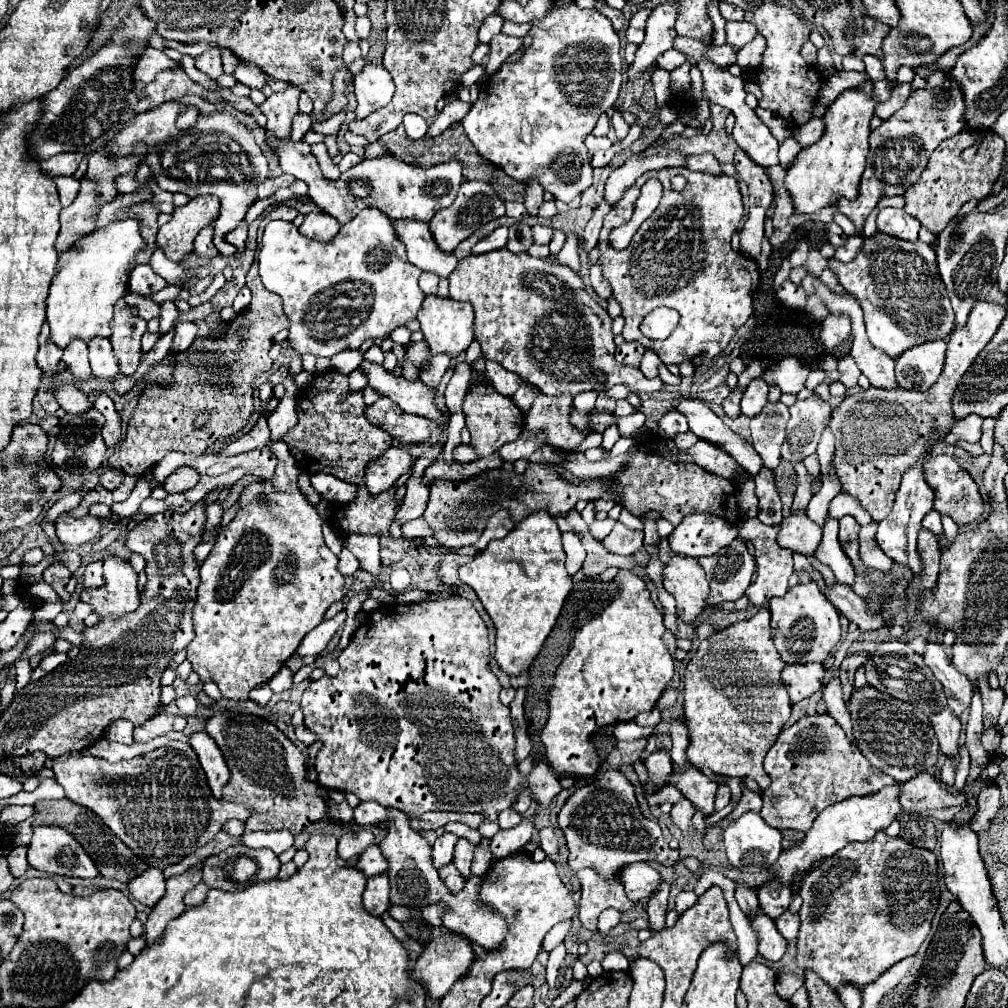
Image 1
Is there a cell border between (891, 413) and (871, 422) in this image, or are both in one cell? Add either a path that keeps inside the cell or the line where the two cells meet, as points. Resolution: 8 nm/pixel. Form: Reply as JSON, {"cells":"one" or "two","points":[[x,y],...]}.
{"cells":"one","points":[[879,412]]}

